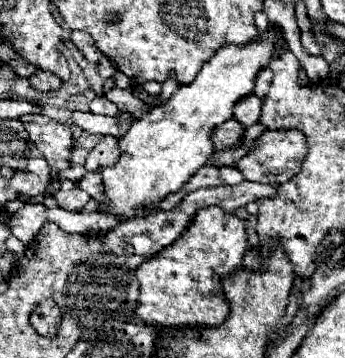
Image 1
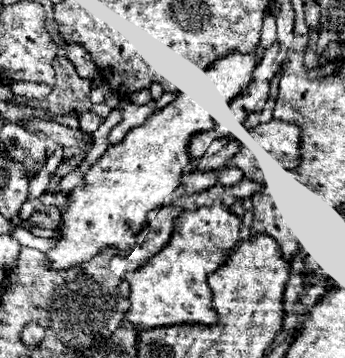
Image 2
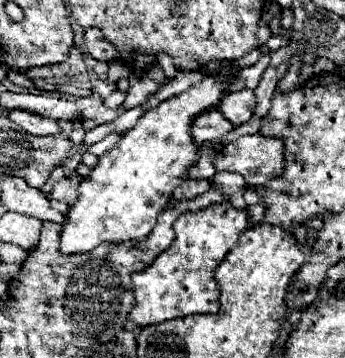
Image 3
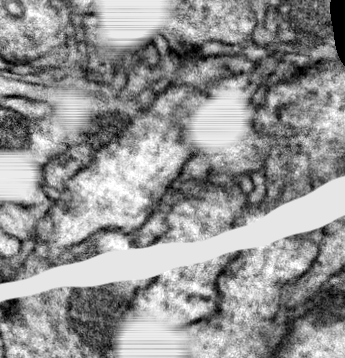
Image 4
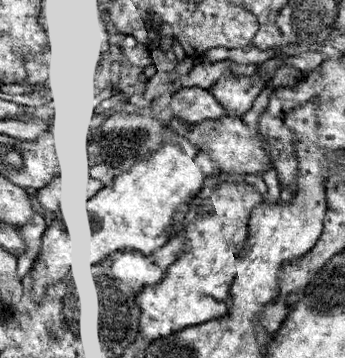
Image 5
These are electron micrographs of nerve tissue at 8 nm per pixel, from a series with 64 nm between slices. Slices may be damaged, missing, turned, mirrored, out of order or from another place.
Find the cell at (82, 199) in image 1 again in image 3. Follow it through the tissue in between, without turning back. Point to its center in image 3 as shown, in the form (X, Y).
(67, 190)

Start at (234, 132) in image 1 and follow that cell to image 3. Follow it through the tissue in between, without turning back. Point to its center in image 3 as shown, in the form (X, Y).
(209, 127)

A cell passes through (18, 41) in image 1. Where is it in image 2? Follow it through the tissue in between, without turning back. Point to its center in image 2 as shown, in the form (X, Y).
(19, 49)

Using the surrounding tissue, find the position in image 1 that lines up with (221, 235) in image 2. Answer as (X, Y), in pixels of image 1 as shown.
(228, 233)

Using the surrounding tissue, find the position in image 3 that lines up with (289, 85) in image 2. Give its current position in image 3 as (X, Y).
(278, 98)

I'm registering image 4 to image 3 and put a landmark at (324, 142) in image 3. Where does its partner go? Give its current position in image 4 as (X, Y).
(319, 126)

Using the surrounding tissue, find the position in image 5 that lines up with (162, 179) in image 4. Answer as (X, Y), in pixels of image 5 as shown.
(183, 195)

